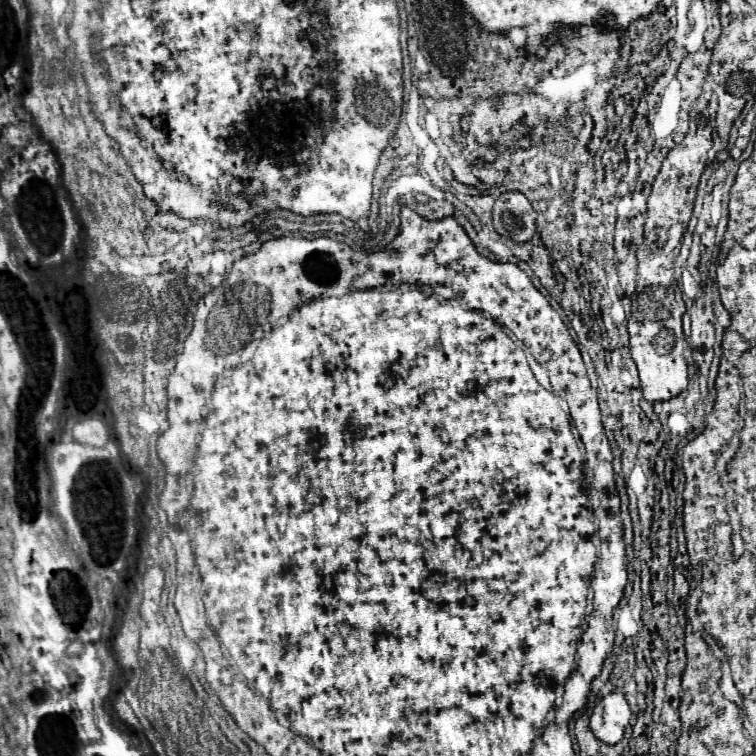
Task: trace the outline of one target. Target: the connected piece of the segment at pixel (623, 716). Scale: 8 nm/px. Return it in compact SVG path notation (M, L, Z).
M622 691L606 695L592 711L590 729L604 743L618 743L624 737L624 729L630 723L630 707Z

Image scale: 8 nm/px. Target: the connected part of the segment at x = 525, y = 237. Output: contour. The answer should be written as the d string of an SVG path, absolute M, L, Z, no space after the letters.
M518 191L502 193L492 209L494 229L514 243L526 243L536 235L536 211Z

